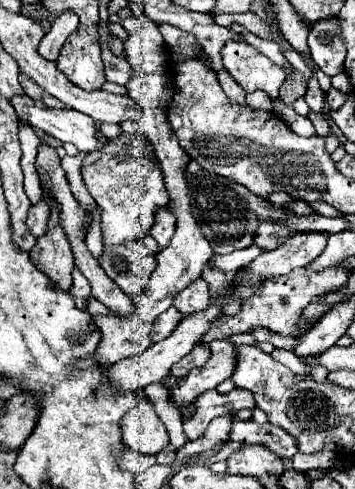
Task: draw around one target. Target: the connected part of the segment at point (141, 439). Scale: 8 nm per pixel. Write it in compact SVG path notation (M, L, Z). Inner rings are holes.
M143 392L139 394L139 405L123 417L121 429L123 443L143 455L157 455L169 445L165 425L159 421L151 401Z

